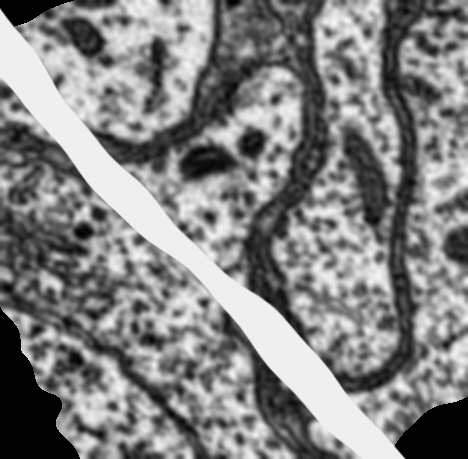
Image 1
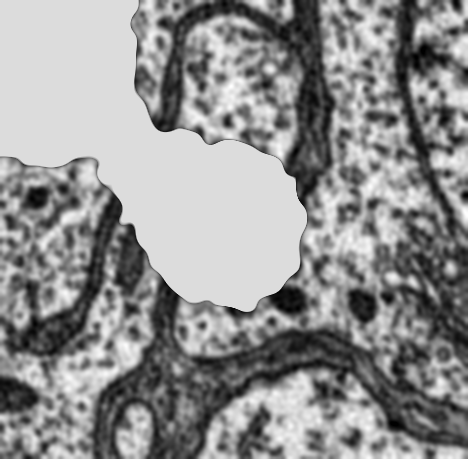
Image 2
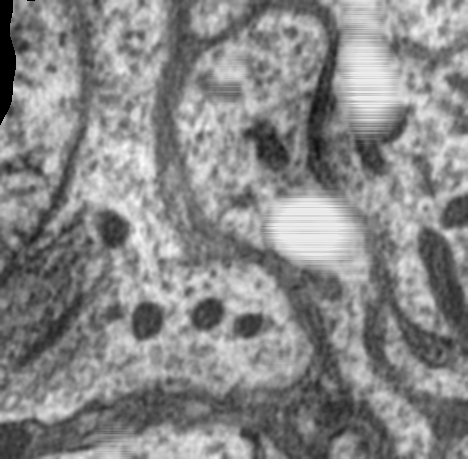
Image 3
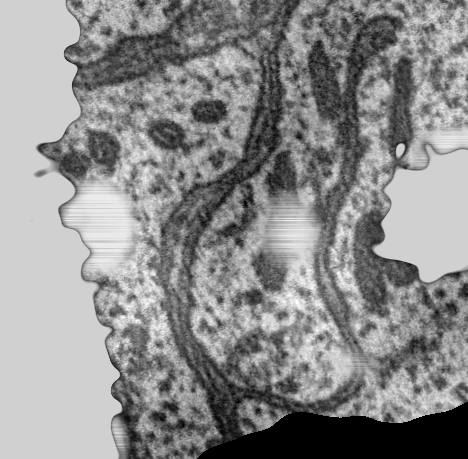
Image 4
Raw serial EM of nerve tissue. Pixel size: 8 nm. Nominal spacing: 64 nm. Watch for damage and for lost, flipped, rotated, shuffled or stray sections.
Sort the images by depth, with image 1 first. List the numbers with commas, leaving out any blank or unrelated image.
1, 2, 4, 3

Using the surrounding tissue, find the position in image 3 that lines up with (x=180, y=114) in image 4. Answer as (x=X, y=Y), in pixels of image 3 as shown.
(x=228, y=331)

